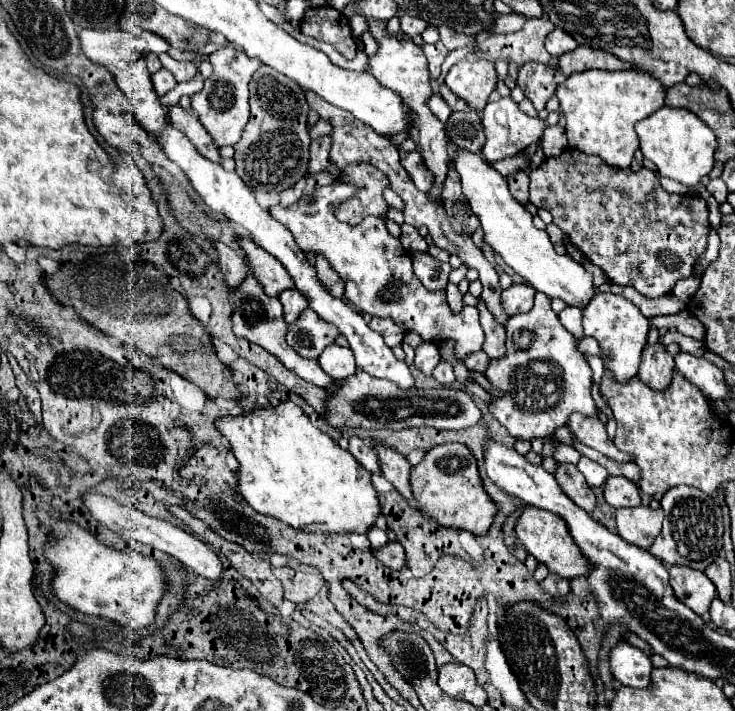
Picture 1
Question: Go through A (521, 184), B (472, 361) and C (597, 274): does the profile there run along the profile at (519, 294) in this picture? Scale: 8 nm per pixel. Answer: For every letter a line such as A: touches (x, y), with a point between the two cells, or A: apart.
A: apart
B: apart
C: apart

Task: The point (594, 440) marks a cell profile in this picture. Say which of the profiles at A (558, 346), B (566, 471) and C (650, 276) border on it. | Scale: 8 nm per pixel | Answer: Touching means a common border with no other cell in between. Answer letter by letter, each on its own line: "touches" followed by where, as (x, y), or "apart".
A: touches (581, 414)
B: apart
C: apart

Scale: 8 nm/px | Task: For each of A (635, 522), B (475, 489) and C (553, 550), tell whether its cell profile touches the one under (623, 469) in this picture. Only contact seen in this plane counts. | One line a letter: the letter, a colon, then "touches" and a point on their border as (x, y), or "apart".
A: apart
B: apart
C: apart

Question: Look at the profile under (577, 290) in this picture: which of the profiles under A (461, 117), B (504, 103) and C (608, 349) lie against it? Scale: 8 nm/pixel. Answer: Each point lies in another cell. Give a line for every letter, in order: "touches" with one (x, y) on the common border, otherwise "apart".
A: touches (464, 149)
B: touches (485, 158)
C: touches (588, 302)

